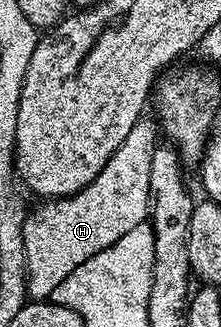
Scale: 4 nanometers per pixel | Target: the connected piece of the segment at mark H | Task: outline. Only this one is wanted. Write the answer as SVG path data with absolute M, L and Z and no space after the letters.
M142 116L127 134L123 146L115 150L103 170L96 175L80 192L70 197L56 197L42 201L41 206L33 209L24 220L24 245L27 253L28 292L32 299L48 299L67 278L72 270L81 266L87 258L101 253L114 245L135 226L148 219L151 158L159 140L159 126L154 119Z

